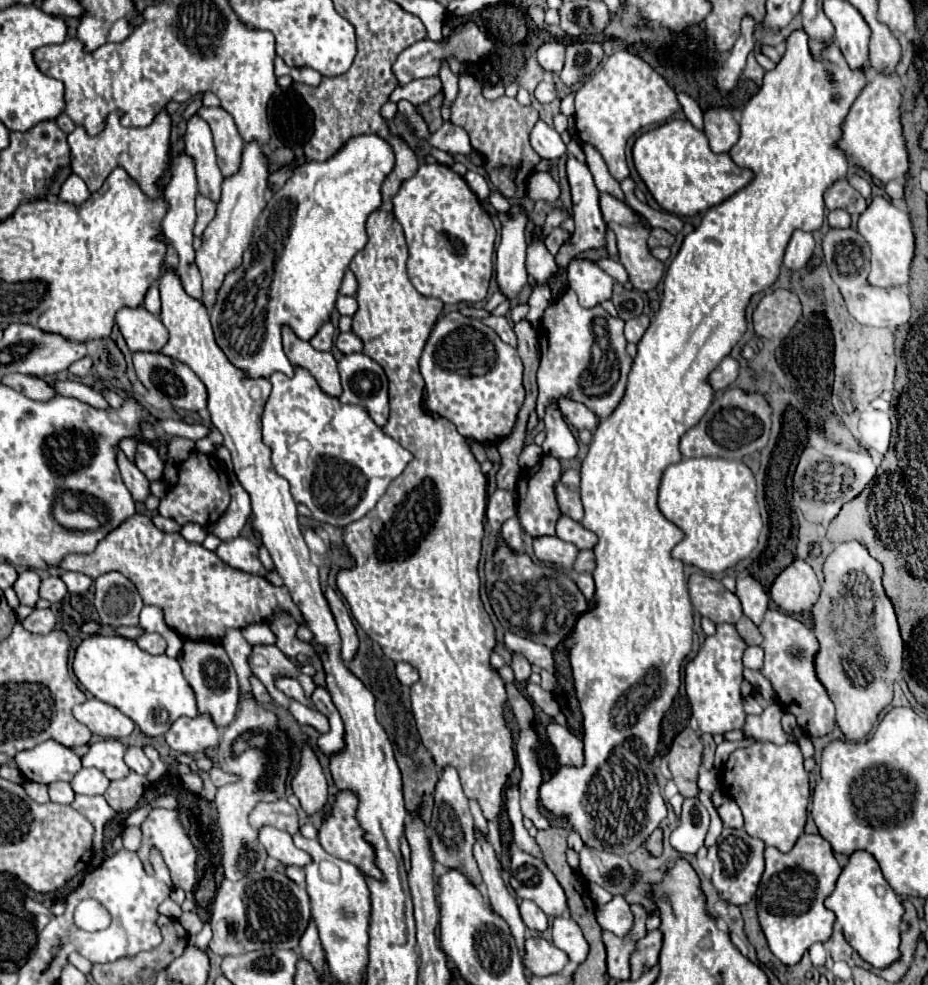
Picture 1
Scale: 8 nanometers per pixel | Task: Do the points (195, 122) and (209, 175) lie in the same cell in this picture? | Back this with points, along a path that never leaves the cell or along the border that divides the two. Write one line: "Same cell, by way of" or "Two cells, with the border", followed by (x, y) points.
Same cell, by way of (206, 149), (209, 168)

